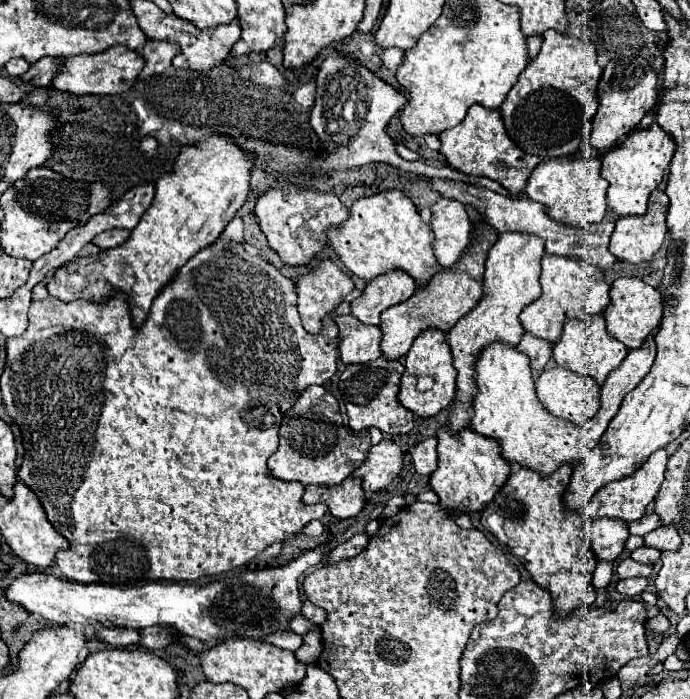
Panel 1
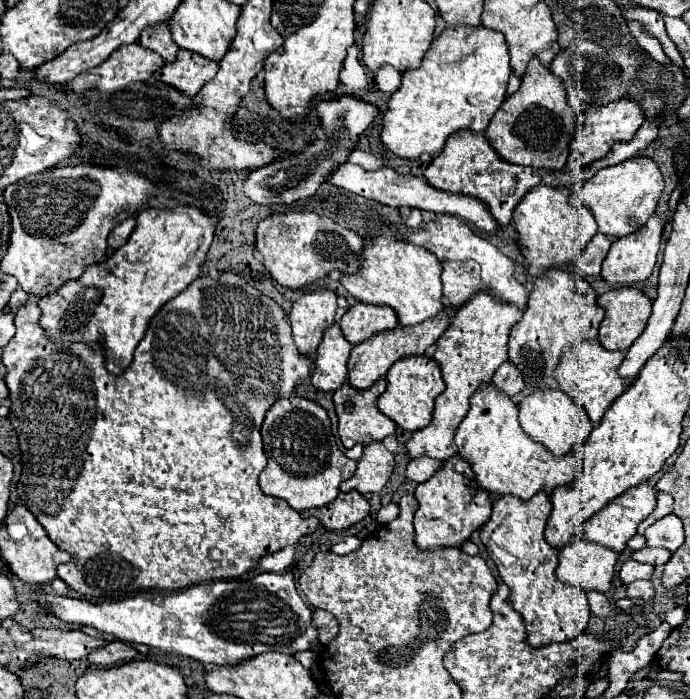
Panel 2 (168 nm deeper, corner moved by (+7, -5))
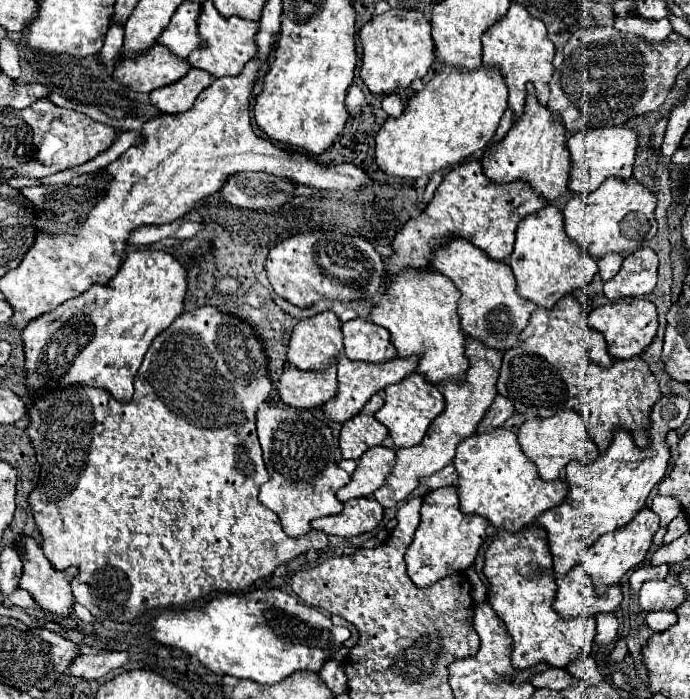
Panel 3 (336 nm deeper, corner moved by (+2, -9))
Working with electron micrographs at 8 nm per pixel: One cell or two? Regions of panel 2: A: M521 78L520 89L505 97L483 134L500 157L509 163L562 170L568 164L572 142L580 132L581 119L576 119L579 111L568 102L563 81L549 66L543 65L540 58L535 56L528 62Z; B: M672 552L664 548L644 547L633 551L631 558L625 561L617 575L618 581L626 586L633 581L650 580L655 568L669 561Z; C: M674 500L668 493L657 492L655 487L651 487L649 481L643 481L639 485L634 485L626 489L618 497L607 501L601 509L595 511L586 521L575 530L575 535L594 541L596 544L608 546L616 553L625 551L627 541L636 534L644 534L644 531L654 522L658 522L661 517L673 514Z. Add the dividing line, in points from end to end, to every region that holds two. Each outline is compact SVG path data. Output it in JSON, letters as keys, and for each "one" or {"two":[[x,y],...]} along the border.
{"A":"one","B":{"two":[[630,558],[642,562],[654,566]]},"C":{"two":[[657,492],[656,504],[649,514],[637,525],[637,533]]}}

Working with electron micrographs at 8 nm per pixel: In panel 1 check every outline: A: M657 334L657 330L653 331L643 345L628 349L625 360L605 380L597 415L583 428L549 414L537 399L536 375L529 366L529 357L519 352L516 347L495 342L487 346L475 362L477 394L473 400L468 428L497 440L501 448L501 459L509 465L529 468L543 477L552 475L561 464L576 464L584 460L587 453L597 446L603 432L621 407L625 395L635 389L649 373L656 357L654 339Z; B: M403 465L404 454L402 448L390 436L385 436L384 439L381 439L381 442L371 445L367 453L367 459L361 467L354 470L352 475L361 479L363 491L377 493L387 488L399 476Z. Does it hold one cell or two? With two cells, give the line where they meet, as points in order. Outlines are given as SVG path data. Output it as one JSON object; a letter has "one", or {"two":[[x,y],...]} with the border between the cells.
{"A":"one","B":"one"}

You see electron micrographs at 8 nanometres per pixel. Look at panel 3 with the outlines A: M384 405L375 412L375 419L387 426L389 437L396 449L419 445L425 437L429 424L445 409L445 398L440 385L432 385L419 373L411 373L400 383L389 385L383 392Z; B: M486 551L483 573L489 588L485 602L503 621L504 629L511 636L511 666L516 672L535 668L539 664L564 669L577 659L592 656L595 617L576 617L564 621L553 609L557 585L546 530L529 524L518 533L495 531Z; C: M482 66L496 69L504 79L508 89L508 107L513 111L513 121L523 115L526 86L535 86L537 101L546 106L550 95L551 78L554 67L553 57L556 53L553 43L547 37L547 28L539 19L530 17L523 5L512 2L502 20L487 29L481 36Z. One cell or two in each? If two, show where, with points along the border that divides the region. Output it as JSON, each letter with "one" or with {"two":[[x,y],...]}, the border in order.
{"A":"one","B":"one","C":"one"}

